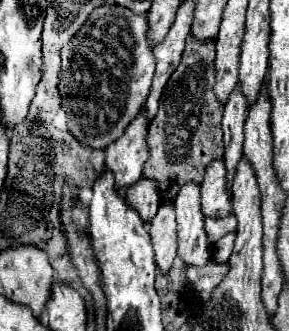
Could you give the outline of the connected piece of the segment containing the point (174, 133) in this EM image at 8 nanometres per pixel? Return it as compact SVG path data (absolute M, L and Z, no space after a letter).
M187 38L187 46L181 58L181 64L171 74L157 116L151 120L147 144L151 150L151 158L147 160L143 168L145 178L153 178L161 182L161 192L167 192L171 186L183 186L187 180L201 182L205 168L211 160L223 156L223 130L221 130L221 118L223 118L223 104L215 98L215 40L207 42L195 42L195 38Z

